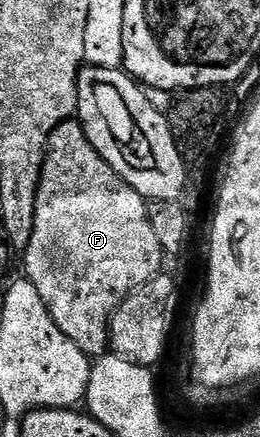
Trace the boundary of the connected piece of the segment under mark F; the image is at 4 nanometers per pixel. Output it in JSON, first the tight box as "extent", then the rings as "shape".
{"extent":[21,118,165,358],"shape":[[[72,118],[61,122],[61,126],[57,126],[57,130],[53,130],[47,143],[47,153],[43,159],[43,169],[39,179],[37,202],[33,214],[33,234],[29,238],[29,246],[22,251],[21,256],[23,256],[23,268],[27,271],[24,272],[25,279],[33,286],[37,286],[37,294],[41,294],[41,302],[45,302],[57,330],[61,330],[61,334],[65,334],[65,338],[69,338],[69,342],[73,342],[89,358],[108,355],[111,342],[111,316],[131,293],[136,292],[139,288],[144,288],[154,276],[160,275],[164,271],[165,253],[161,242],[157,242],[157,233],[153,231],[153,225],[149,222],[147,206],[148,201],[144,200],[143,195],[137,190],[133,190],[133,186],[129,186],[129,182],[121,179],[113,170],[113,166],[109,166],[109,162],[105,162],[105,158],[101,158],[101,154],[97,154],[97,150],[93,150],[93,142],[89,142],[78,119]]]}

